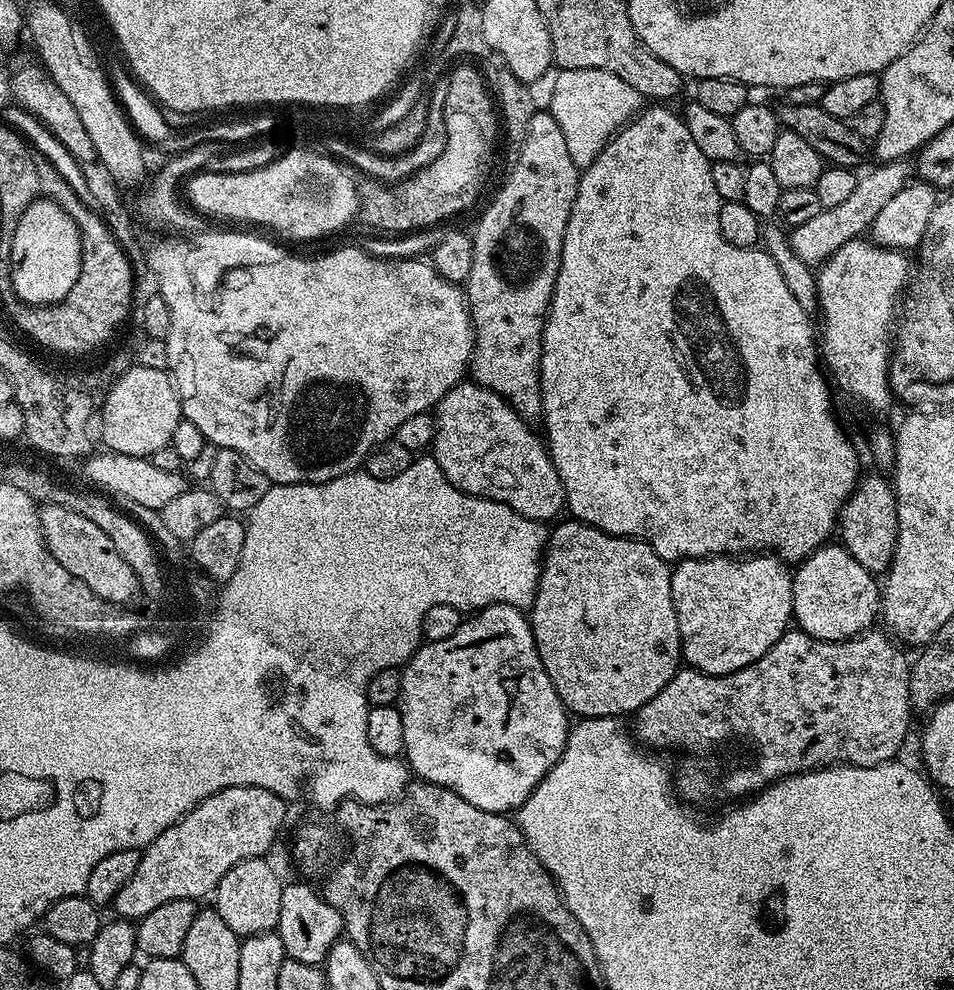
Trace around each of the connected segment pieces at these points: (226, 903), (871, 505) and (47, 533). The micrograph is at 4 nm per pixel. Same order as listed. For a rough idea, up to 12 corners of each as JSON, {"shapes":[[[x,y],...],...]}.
{"shapes":[[[264,858],[218,882],[216,912],[241,938],[279,925],[284,884]],[[861,475],[840,508],[838,540],[887,573],[898,538],[896,490]],[[44,504],[44,545],[112,606],[137,575],[107,531],[75,507]]]}

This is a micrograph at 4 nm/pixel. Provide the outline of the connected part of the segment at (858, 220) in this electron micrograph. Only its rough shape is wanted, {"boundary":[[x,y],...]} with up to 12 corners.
{"boundary":[[907,159],[857,175],[839,206],[791,229],[792,248],[819,266],[863,237],[913,179]]}

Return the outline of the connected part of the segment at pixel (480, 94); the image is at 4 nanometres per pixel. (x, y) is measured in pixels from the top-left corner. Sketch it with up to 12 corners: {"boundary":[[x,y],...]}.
{"boundary":[[482,72],[447,76],[445,149],[393,183],[360,180],[384,234],[439,225],[476,200],[498,136]]}

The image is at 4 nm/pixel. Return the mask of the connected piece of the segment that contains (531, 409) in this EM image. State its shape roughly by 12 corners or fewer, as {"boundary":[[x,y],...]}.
{"boundary":[[551,111],[471,233],[470,376],[529,422],[581,169]]}

